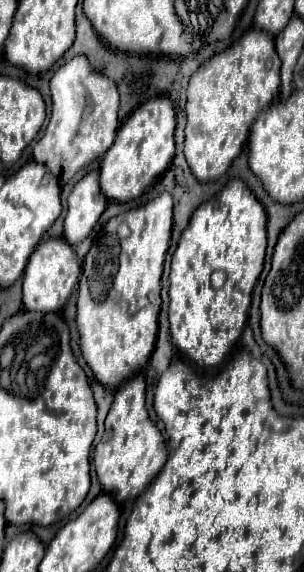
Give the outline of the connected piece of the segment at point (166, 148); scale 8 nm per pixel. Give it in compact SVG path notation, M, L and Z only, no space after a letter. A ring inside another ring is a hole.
M158 96L136 108L126 122L118 128L116 140L106 152L100 166L100 190L108 200L130 202L160 180L174 158L174 128L176 112L174 104L166 96Z

